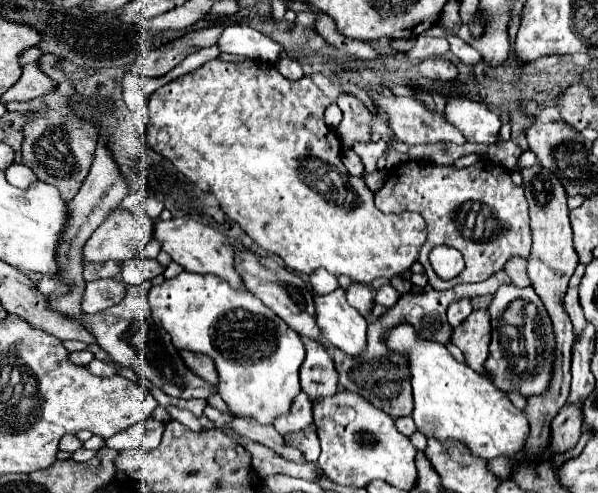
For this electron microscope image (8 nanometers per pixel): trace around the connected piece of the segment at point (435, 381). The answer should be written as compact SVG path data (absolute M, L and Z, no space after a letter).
M398 323L384 333L384 345L406 359L410 369L414 411L412 419L420 433L438 439L456 439L470 447L482 459L514 455L524 447L528 437L528 421L516 409L508 395L500 391L488 377L476 373L466 363L460 363L452 353L436 341L422 339L410 323Z

